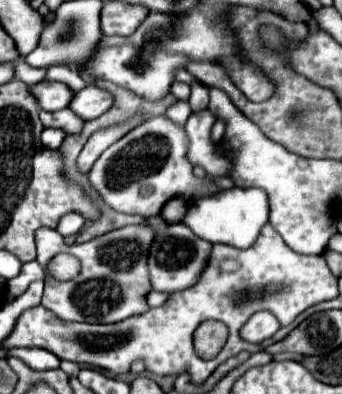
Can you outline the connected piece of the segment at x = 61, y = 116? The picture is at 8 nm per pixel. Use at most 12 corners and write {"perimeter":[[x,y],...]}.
{"perimeter":[[70,108],[40,112],[44,126],[78,134],[82,120]]}

